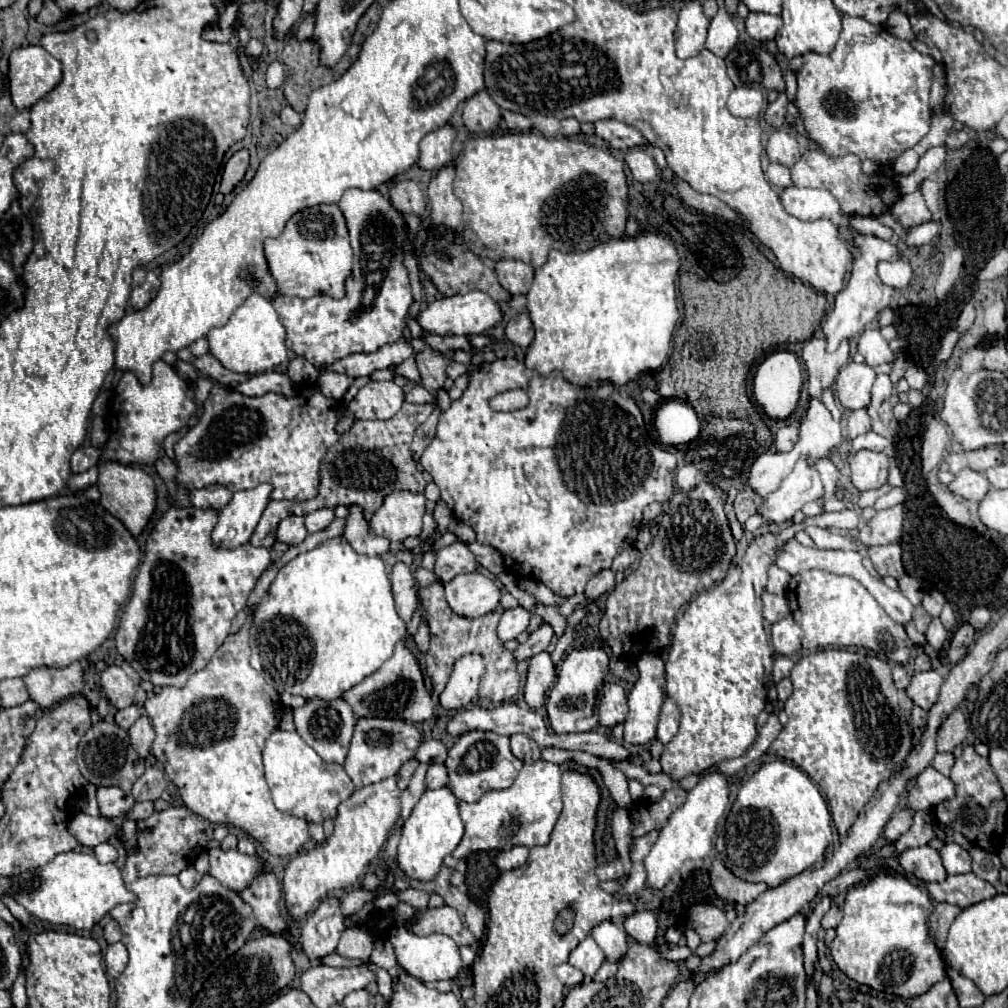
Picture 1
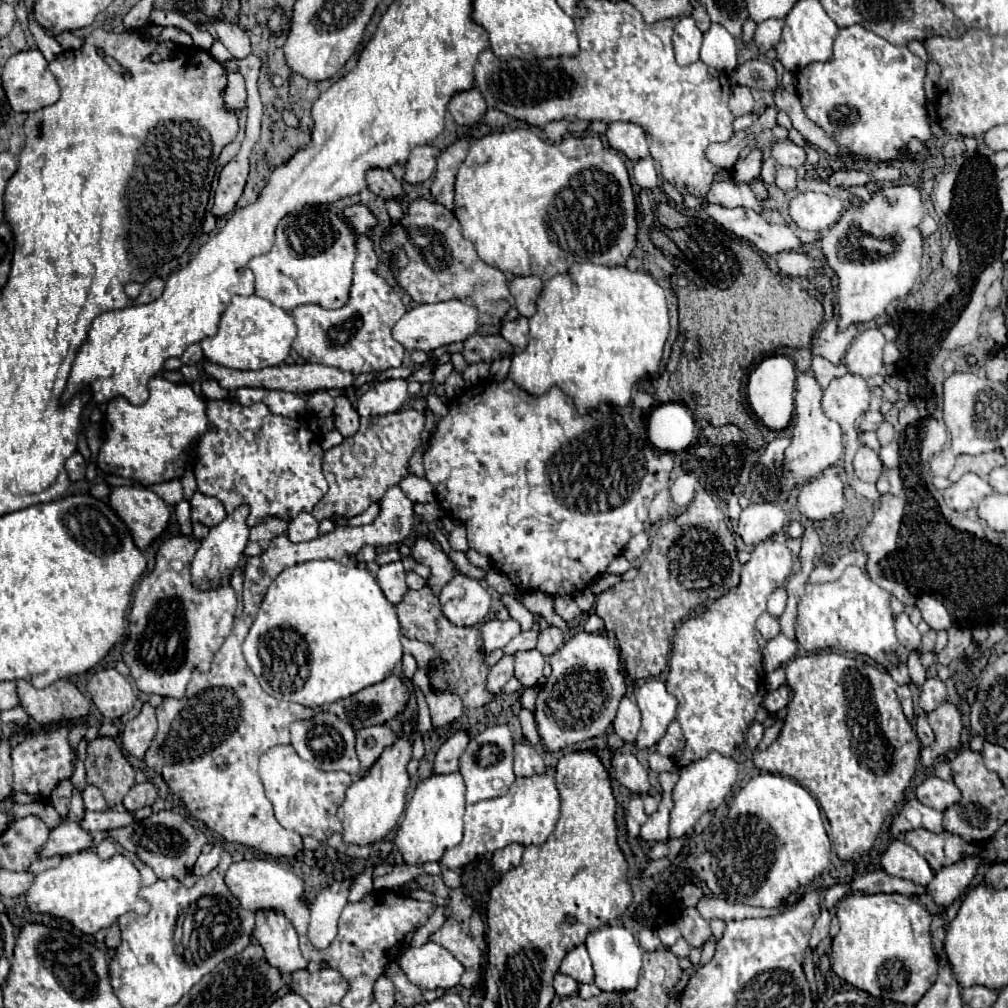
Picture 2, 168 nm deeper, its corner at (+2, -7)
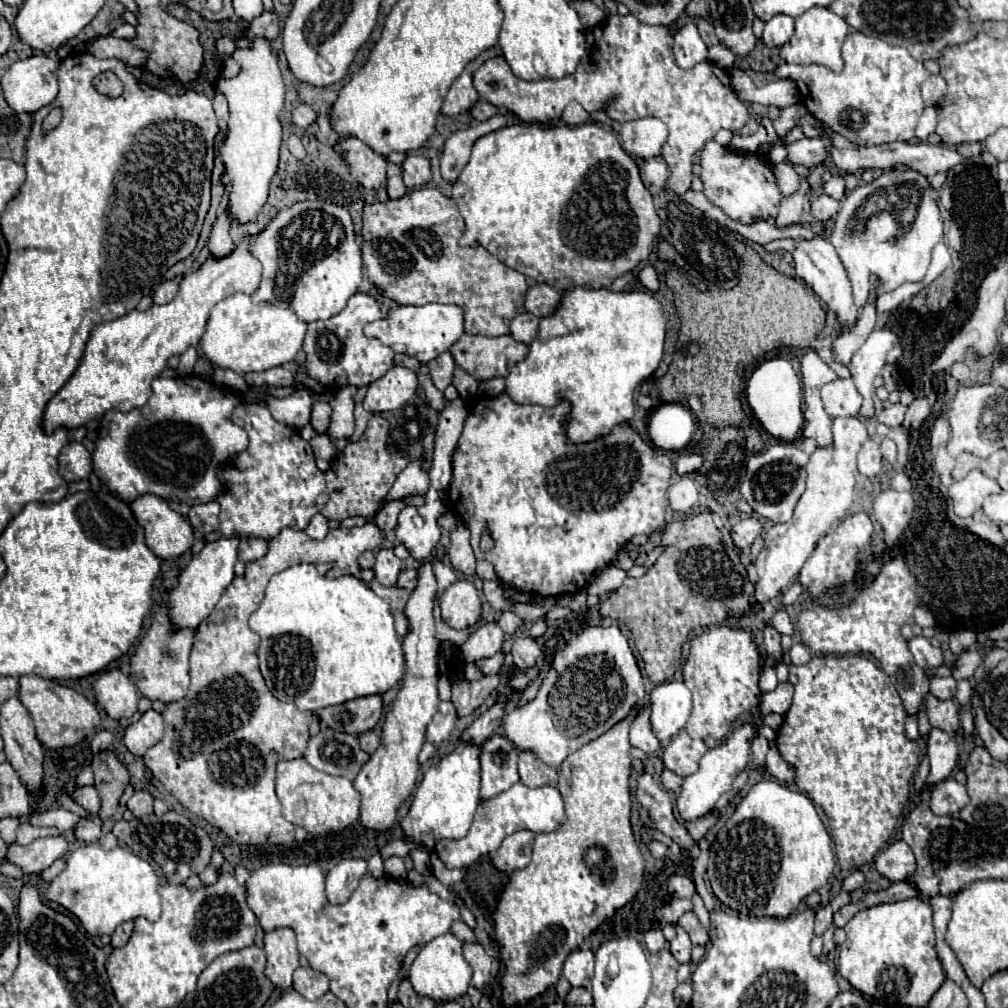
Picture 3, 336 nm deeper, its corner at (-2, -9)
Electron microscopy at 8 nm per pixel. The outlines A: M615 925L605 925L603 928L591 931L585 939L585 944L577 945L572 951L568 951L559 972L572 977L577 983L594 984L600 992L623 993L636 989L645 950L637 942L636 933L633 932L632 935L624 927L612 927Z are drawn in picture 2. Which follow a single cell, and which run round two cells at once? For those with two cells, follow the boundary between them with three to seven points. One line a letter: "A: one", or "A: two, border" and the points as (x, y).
A: two, border (585, 944), (593, 971), (593, 983)

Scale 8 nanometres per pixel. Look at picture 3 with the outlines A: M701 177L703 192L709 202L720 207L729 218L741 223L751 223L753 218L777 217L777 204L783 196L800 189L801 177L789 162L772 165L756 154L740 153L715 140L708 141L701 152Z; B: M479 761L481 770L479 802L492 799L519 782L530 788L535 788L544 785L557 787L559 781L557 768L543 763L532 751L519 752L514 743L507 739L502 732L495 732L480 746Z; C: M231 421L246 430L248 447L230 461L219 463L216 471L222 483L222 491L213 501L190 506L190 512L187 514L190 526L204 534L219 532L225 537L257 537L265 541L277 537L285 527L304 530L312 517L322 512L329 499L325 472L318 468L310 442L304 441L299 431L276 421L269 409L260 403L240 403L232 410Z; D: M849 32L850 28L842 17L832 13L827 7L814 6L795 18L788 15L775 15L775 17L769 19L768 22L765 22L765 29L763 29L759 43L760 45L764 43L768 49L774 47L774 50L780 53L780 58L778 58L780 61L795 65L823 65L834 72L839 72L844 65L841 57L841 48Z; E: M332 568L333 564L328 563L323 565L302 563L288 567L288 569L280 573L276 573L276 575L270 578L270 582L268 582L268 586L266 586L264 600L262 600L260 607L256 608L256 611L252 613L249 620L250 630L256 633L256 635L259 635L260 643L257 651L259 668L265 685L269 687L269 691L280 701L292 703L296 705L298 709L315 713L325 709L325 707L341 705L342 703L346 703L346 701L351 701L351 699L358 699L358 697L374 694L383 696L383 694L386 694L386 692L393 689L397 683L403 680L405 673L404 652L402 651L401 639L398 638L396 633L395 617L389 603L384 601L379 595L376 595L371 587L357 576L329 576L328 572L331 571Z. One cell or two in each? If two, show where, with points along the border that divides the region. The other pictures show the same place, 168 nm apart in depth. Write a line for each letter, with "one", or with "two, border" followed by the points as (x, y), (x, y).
A: two, border (773, 165), (772, 171), (775, 184), (782, 196)
B: two, border (519, 752), (517, 760), (519, 781)
C: two, border (215, 499), (220, 507), (218, 516), (219, 531)
D: two, border (795, 18), (793, 32), (776, 49)
E: one

